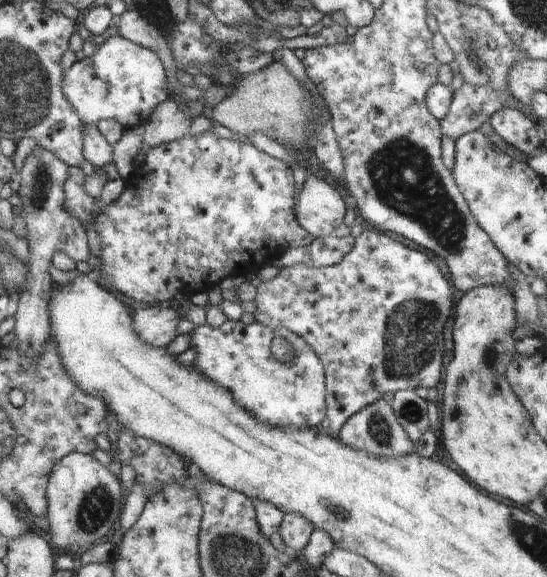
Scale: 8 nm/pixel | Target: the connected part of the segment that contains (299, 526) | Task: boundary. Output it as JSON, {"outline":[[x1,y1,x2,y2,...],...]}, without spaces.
{"outline":[[287,512,280,527,280,536,290,552,301,556,314,531,315,526,309,518,297,512]]}

